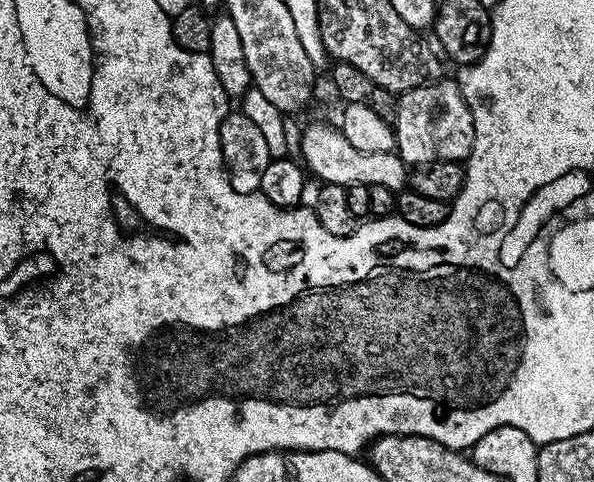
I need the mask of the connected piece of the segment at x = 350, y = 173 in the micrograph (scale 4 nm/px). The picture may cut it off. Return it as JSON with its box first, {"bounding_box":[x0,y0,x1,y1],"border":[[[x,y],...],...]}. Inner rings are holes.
{"bounding_box":[300,123,410,193],"border":[[[316,123],[304,131],[300,139],[300,155],[303,166],[309,176],[317,175],[321,184],[333,183],[345,189],[354,185],[386,185],[386,189],[397,193],[405,190],[410,183],[410,167],[395,150],[380,153],[364,153],[354,149],[342,131],[335,126],[327,127],[324,123]]]}

